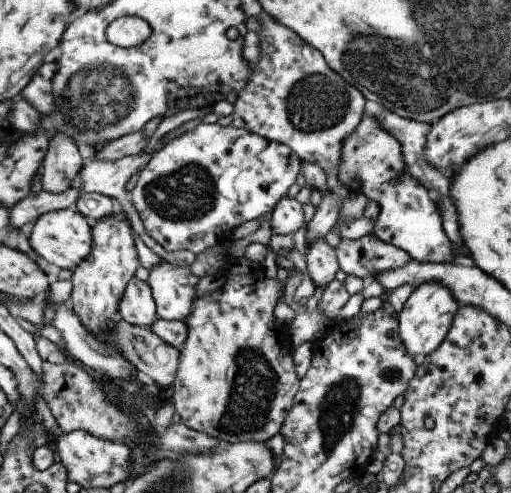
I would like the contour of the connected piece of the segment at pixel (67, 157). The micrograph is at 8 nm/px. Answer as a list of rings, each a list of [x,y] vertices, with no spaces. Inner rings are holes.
[[[58,132],[51,140],[42,165],[43,190],[62,194],[76,187],[85,163],[76,141],[71,136]]]

